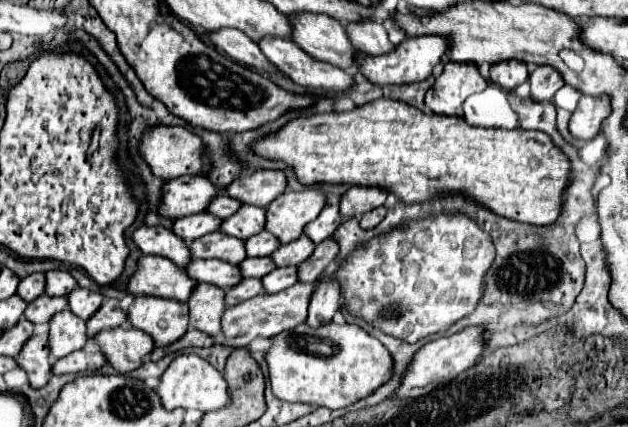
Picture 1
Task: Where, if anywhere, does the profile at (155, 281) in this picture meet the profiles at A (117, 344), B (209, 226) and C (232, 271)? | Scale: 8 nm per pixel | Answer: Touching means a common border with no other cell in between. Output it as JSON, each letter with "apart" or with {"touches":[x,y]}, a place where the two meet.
{"A":"apart","B":"apart","C":{"touches":[191,277]}}

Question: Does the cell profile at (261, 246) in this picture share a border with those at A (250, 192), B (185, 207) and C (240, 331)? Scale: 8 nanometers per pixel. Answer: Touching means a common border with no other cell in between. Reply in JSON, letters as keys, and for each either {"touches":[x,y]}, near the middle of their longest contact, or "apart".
{"A":"apart","B":"apart","C":"apart"}

